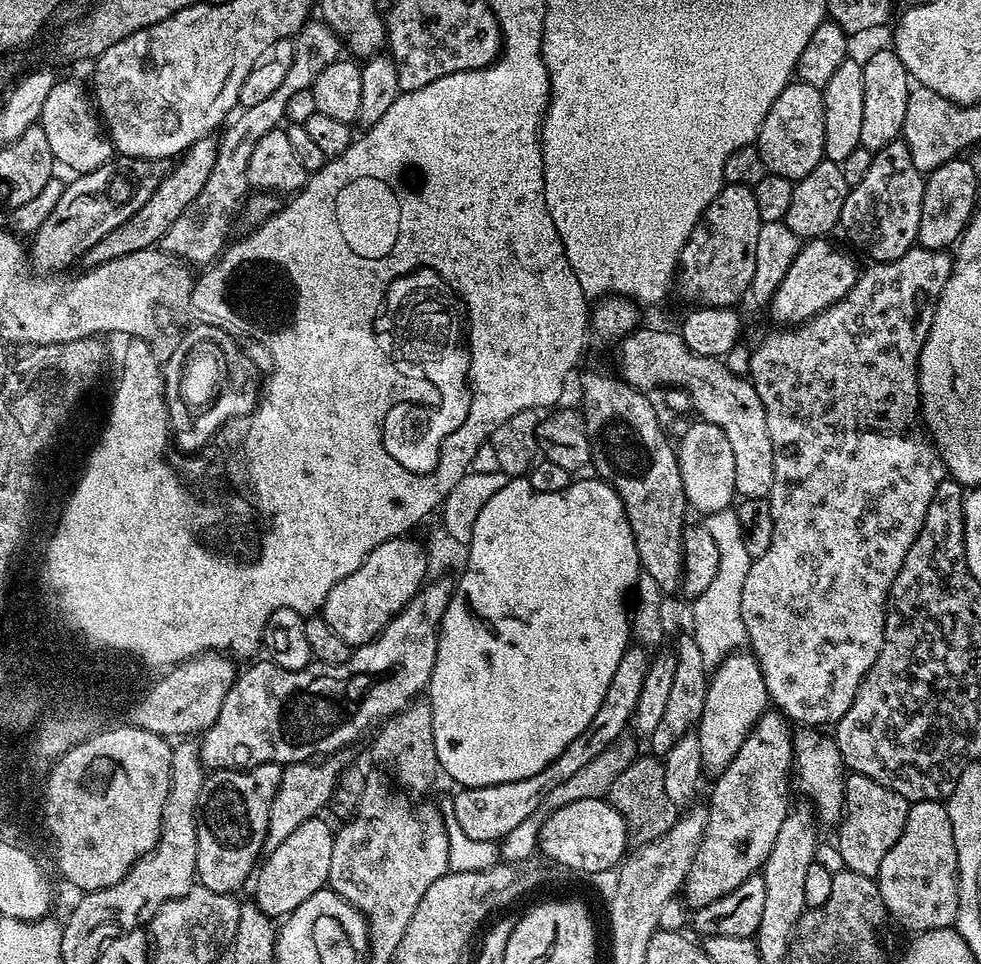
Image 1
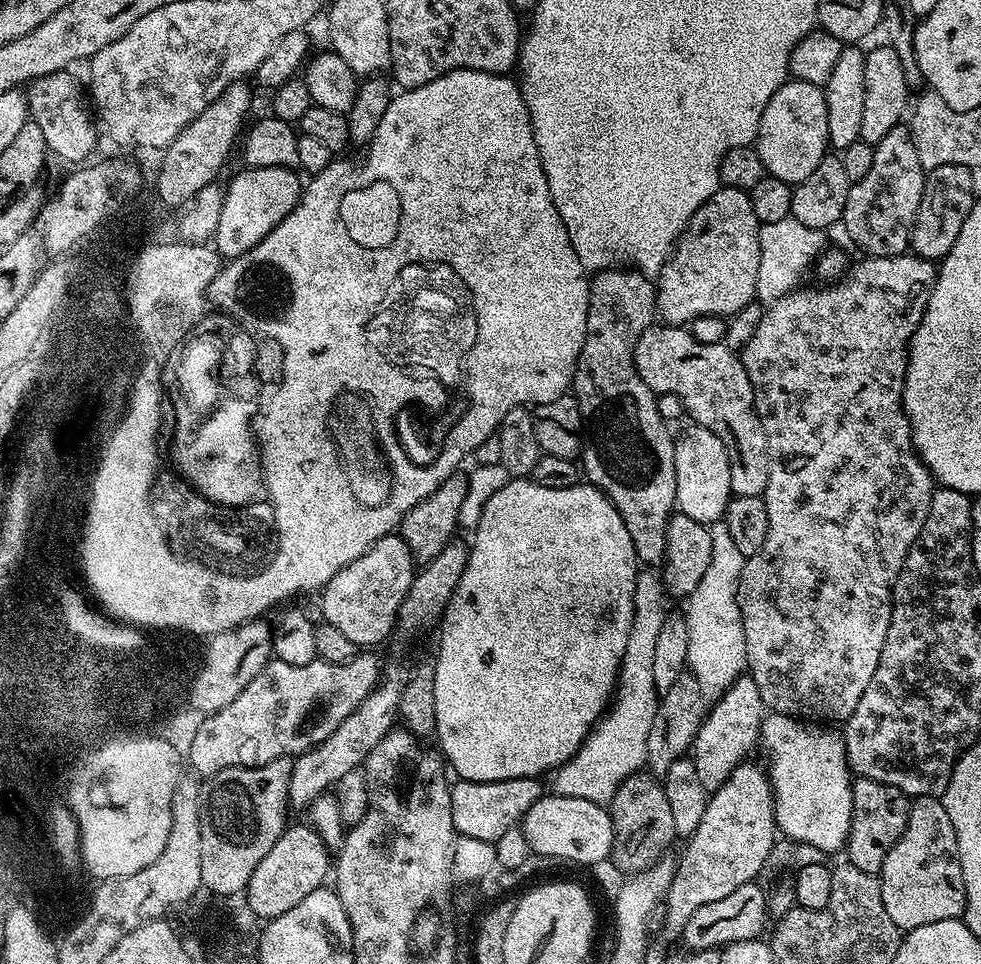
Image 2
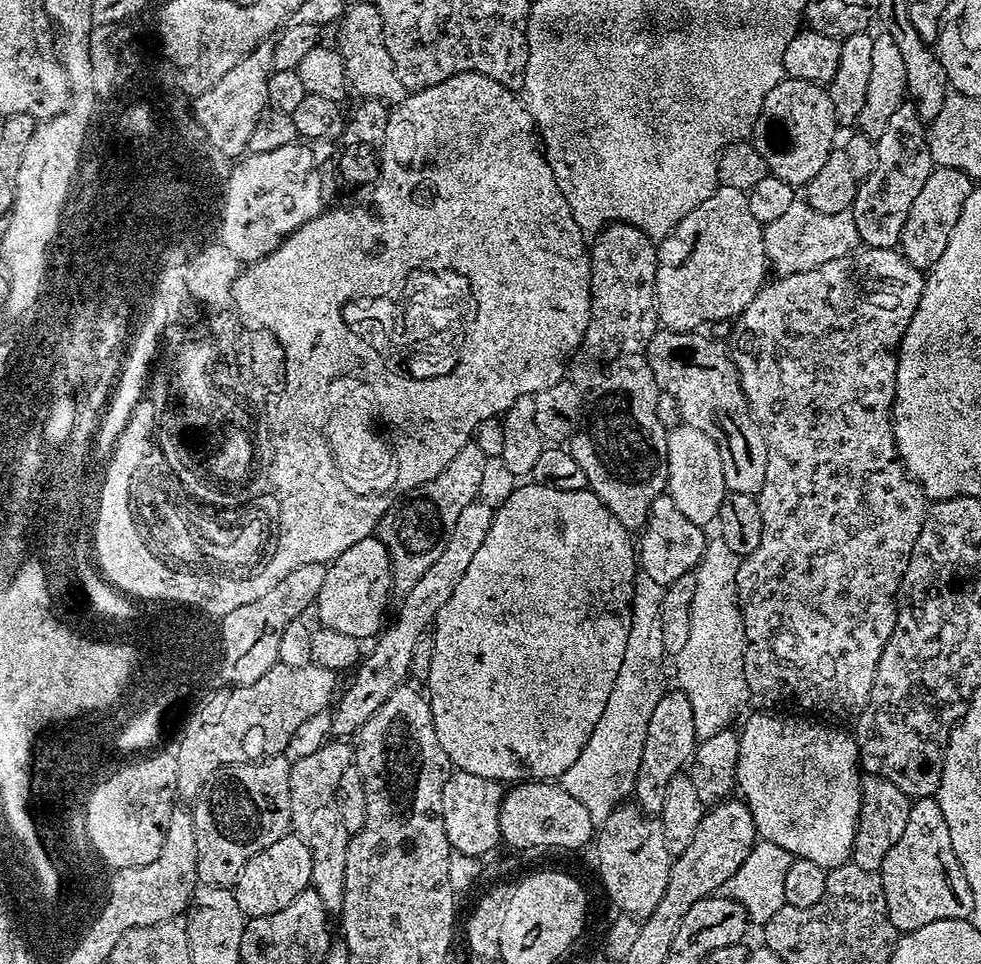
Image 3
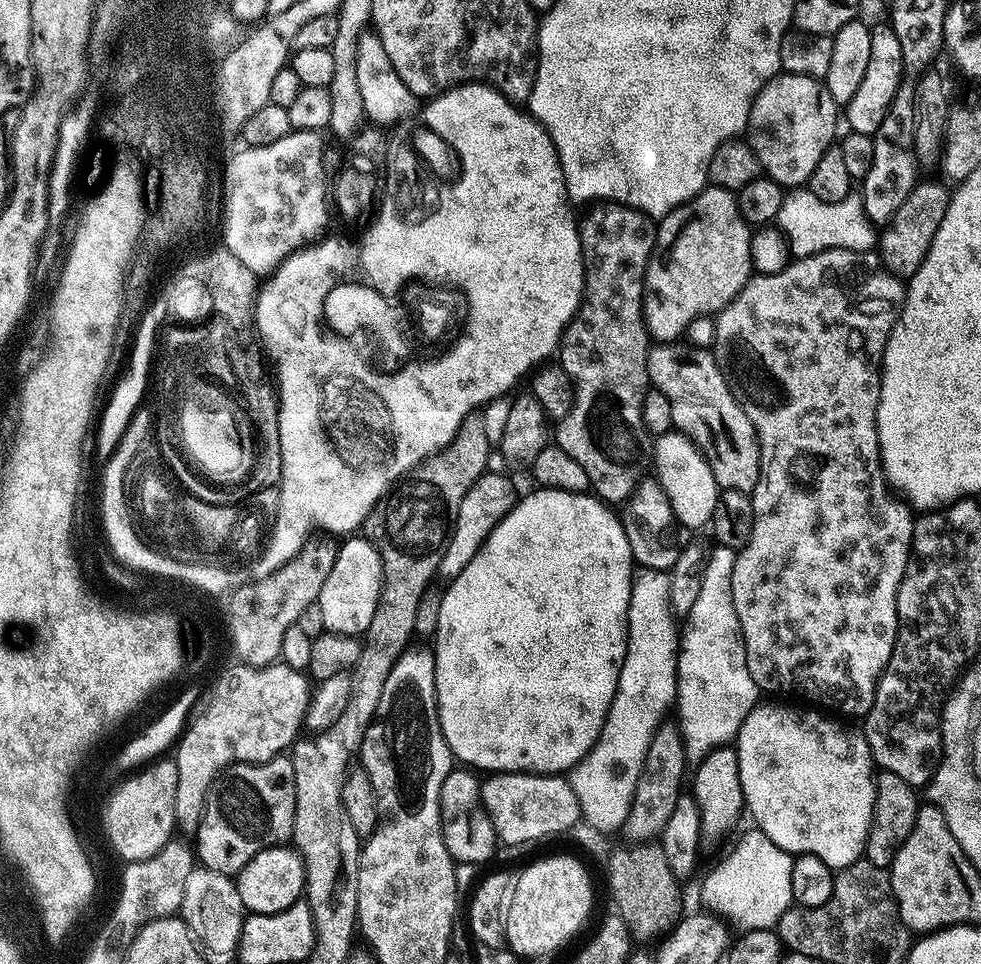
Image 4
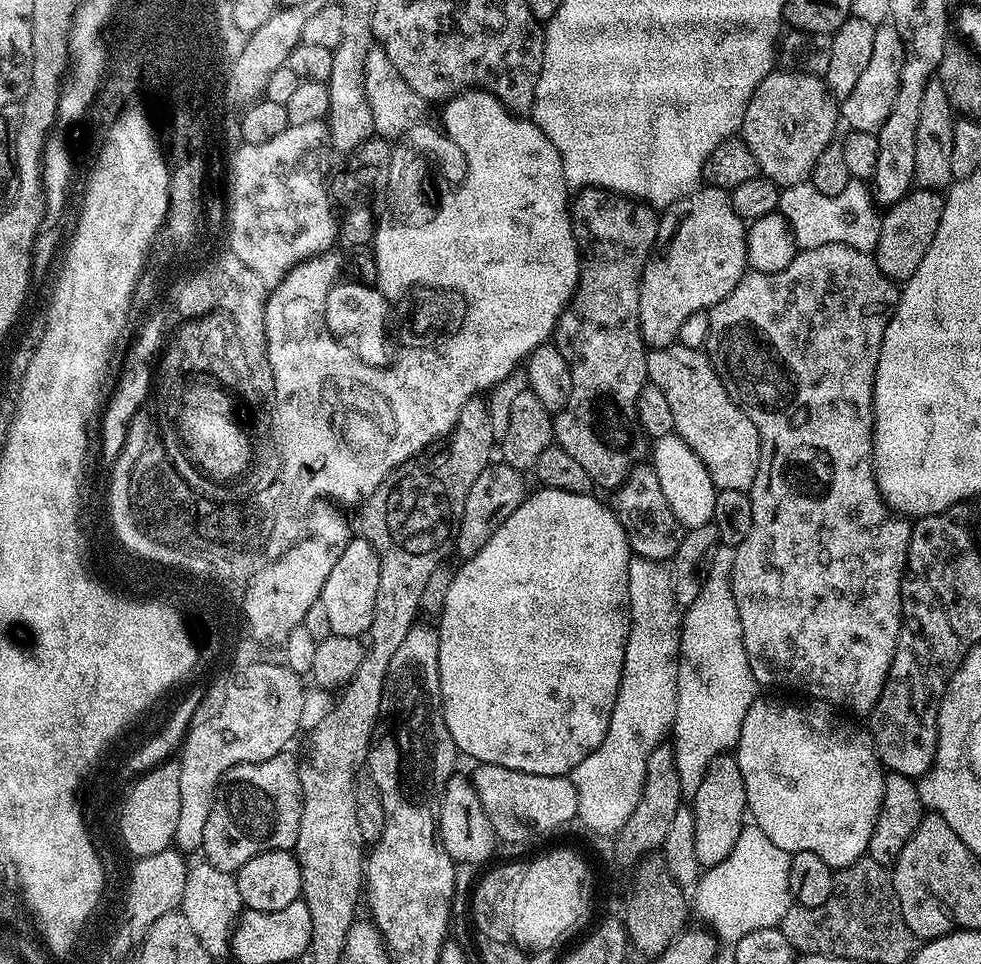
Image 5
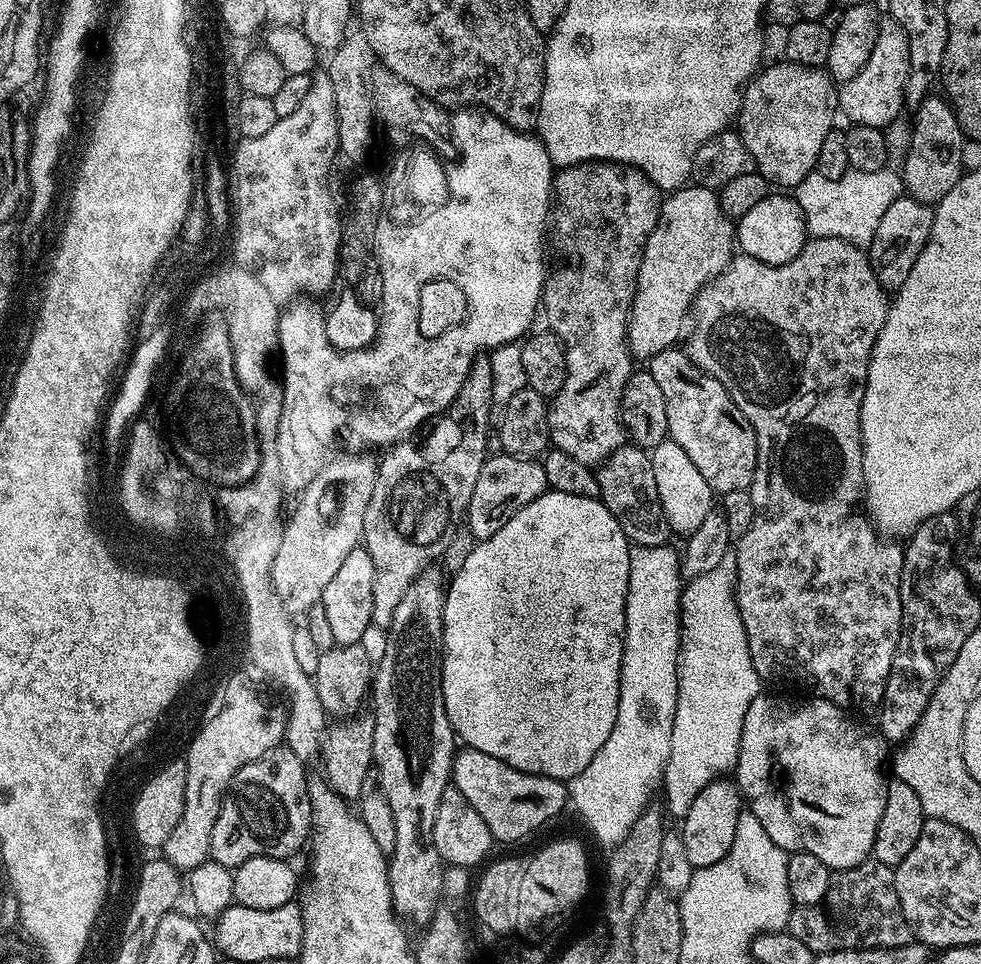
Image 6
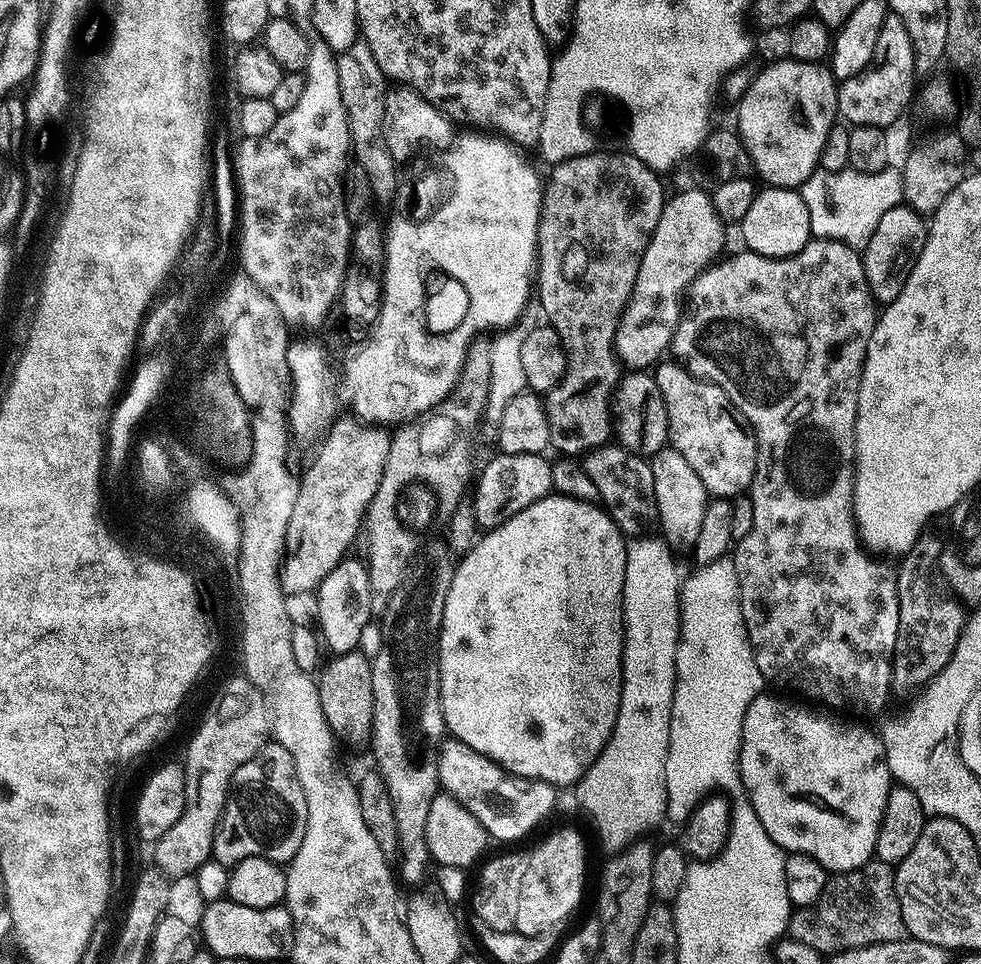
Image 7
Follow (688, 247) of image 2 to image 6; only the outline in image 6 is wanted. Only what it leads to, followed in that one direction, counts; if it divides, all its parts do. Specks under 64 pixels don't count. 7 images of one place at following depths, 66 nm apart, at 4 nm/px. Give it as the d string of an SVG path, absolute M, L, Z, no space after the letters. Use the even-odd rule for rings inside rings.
M685 186L665 195L660 206L660 216L651 229L656 243L656 256L660 260L645 258L640 263L636 279L636 293L628 322L628 346L648 344L653 356L669 351L680 336L680 319L693 307L696 294L705 284L716 279L726 264L720 260L664 260L676 244L696 244L700 252L708 252L712 244L728 244L734 240L734 224L722 210L719 195L711 188ZM676 220L682 220L680 226ZM686 220L686 226L684 226ZM653 231L653 232L652 232Z

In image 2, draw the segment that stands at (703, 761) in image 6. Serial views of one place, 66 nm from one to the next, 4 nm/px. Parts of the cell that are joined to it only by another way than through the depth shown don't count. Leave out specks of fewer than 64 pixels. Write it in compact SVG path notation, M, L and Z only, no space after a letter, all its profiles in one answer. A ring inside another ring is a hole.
M712 550L710 566L706 566L706 574L702 574L702 582L687 597L688 609L683 609L686 626L690 630L690 646L688 647L687 671L696 679L705 697L719 698L745 671L748 662L746 650L746 634L742 628L740 603L737 601L737 590L740 575L736 573L736 564L724 552Z

